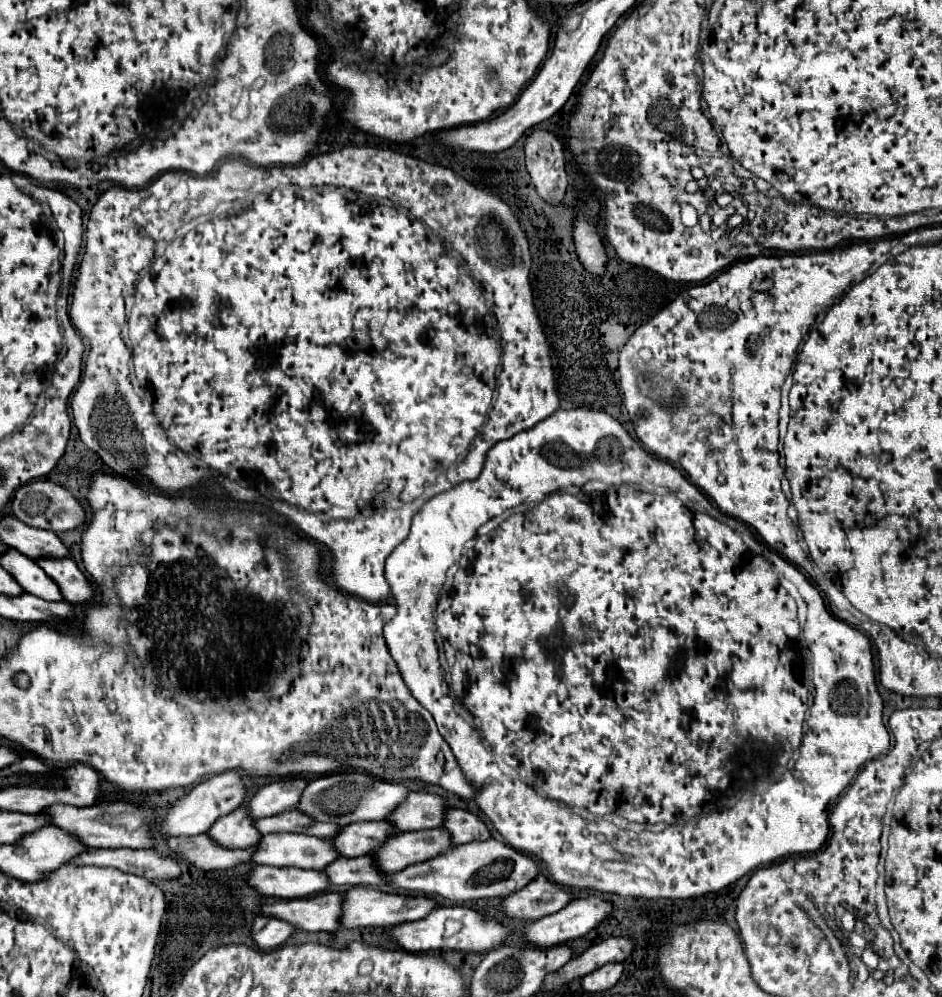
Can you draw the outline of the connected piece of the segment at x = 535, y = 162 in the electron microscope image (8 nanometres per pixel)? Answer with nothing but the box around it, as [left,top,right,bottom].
[525,129,567,205]

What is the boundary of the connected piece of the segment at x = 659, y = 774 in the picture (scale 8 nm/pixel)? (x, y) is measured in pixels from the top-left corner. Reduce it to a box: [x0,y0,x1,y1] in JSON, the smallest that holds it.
[383,409,889,899]

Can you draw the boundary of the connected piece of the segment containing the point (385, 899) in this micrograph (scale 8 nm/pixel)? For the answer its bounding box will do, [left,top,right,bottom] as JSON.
[339,887,437,929]

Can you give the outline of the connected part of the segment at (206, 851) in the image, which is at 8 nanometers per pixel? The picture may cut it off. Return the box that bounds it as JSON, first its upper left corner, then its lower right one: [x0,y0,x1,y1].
[167,835,253,871]

